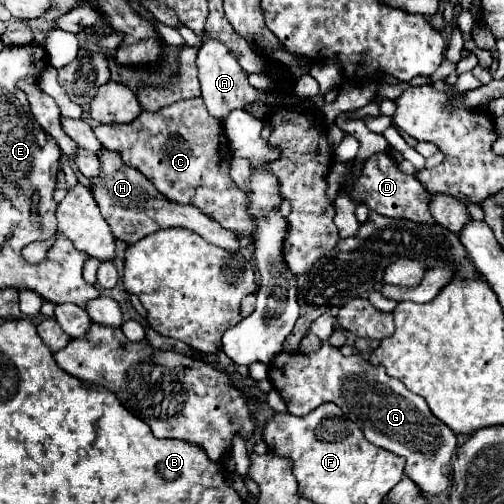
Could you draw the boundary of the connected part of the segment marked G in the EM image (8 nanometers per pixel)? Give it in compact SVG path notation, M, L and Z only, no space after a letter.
M326 312L311 323L311 333L321 339L321 347L315 353L279 353L279 357L271 361L269 381L273 389L279 391L287 403L287 411L293 415L307 415L325 401L335 403L347 419L361 425L369 443L407 459L405 475L421 487L427 499L437 497L449 483L451 457L457 453L455 433L431 415L423 397L411 393L401 381L391 379L381 365L373 365L361 355L341 355L341 351L329 343L335 322L336 318Z

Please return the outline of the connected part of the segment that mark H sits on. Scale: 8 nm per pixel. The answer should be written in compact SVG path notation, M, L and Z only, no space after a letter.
M101 149L97 153L97 157L99 157L101 173L95 181L91 181L89 189L91 189L95 201L101 209L103 219L109 223L115 239L131 245L131 243L135 243L135 241L139 241L139 239L143 239L143 237L159 231L159 229L185 227L185 229L199 233L205 241L217 245L217 247L223 247L227 251L239 249L239 239L237 239L235 233L221 229L219 223L215 223L213 219L203 215L193 205L175 205L175 203L167 201L161 193L155 191L151 181L147 181L147 177L143 177L143 173L125 165L117 153L111 153L109 149Z

